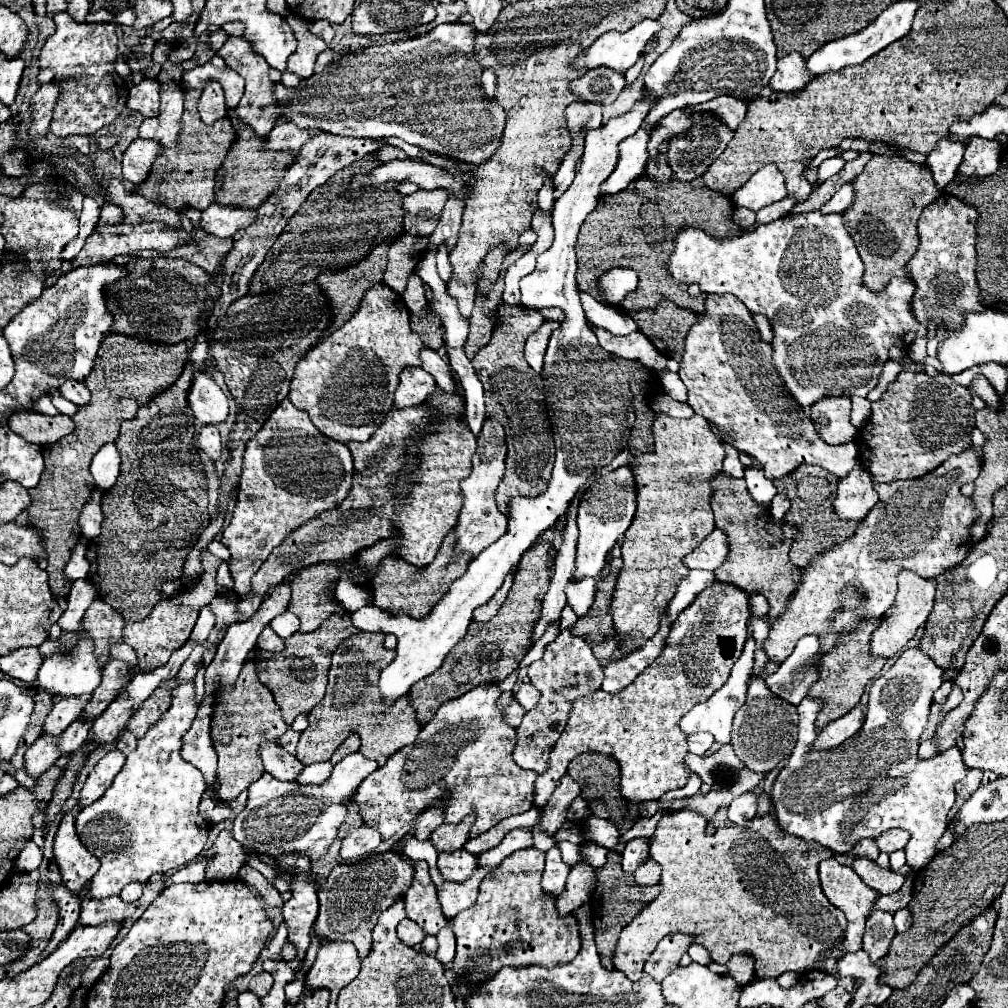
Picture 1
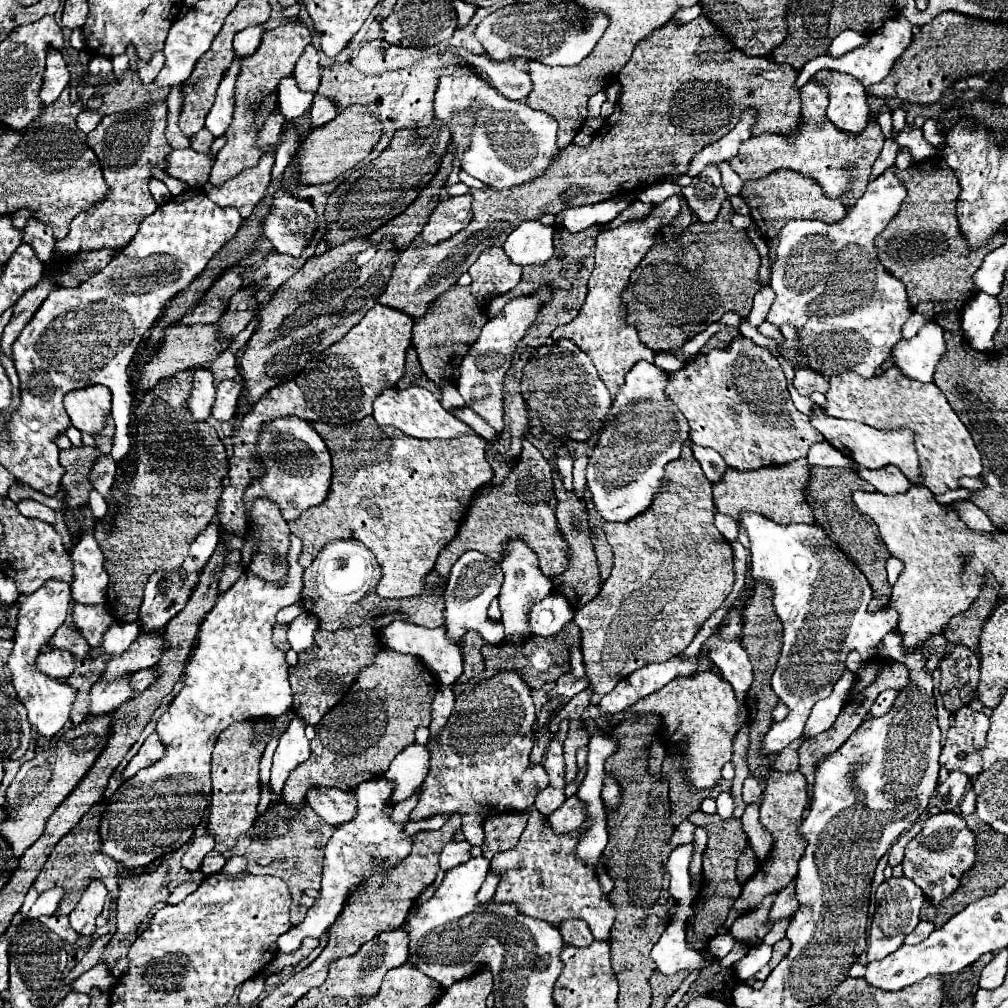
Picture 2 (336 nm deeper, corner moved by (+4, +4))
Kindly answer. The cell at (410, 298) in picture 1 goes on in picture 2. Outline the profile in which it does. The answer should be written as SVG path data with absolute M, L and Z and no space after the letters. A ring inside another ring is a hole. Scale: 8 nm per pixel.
M451 285L443 295L431 301L427 313L413 321L413 347L417 349L425 375L433 379L437 385L441 383L441 377L455 381L459 363L463 361L465 353L473 345L485 323L487 323L487 315L475 309L475 299L471 297L469 287ZM471 323L477 325L475 331L471 331Z

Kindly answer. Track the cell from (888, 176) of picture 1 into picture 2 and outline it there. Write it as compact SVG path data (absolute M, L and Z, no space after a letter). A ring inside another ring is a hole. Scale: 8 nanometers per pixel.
M931 157L923 163L913 163L909 169L895 169L899 181L907 189L907 197L899 213L877 235L875 251L885 269L907 285L907 295L915 311L935 317L945 311L961 311L965 301L975 295L971 273L981 265L985 253L1005 243L1003 231L993 237L993 243L969 251L965 249L959 223L955 221L955 197L959 195L959 181L947 167L943 157Z

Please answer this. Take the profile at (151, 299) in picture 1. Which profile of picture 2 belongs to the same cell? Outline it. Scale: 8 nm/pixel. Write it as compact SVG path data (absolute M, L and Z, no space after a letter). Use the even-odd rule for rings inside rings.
M235 269L223 271L217 281L207 289L207 293L201 297L201 301L185 313L179 323L183 325L195 325L195 323L215 323L219 319L219 313L227 309L227 301L243 287L241 277Z

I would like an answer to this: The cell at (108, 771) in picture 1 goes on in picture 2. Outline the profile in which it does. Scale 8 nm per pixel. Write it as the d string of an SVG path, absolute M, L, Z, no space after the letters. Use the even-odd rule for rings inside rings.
M151 733L145 743L141 745L141 749L137 751L137 755L127 763L127 767L123 769L121 777L123 779L131 779L139 769L159 761L159 757L163 757L163 743L159 741L159 737L155 737L155 733Z

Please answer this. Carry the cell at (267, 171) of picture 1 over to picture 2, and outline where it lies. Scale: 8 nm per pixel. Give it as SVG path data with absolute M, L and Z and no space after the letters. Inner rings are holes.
M351 105L343 109L333 121L323 127L313 129L305 141L301 141L299 151L295 155L295 163L299 165L299 183L303 185L321 185L337 179L347 169L355 167L361 159L369 155L381 135L381 123L367 109L359 105Z

